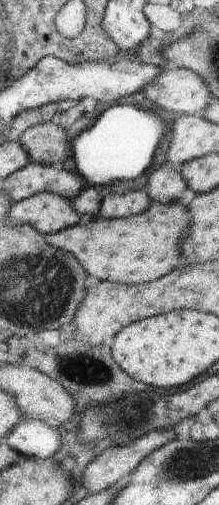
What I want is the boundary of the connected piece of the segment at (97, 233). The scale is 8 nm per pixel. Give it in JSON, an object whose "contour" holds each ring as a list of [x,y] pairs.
{"contour":[[[178,202],[154,204],[146,212],[119,219],[93,218],[83,226],[77,224],[64,230],[44,234],[45,241],[72,254],[88,276],[110,282],[138,284],[148,280],[158,280],[174,268],[186,266],[188,262],[180,258],[178,240],[186,234],[191,225],[186,208]]]}

